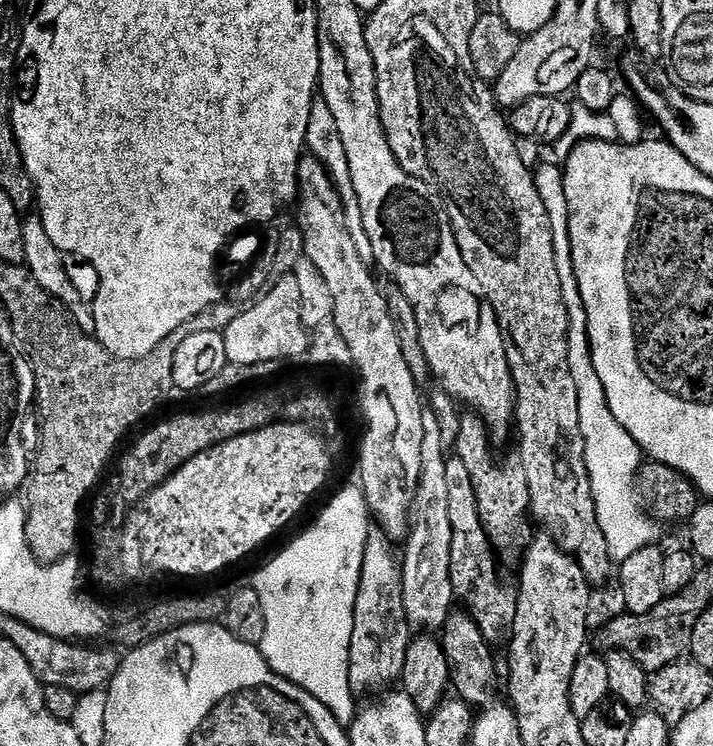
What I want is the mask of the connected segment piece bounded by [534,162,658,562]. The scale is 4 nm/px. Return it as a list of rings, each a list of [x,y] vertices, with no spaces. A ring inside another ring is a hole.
[[[541,163],[535,169],[538,194],[542,194],[542,206],[550,218],[550,234],[554,238],[554,266],[558,266],[558,282],[562,286],[562,302],[568,311],[568,361],[570,374],[574,374],[574,386],[578,386],[578,414],[582,426],[582,438],[586,450],[586,466],[590,474],[590,486],[598,510],[598,526],[606,534],[606,546],[610,546],[613,561],[622,562],[638,550],[651,548],[657,543],[657,521],[646,511],[637,491],[637,477],[642,465],[642,453],[638,442],[630,438],[628,431],[610,414],[606,402],[606,390],[598,370],[594,370],[592,348],[588,345],[588,319],[582,294],[578,290],[578,278],[574,274],[574,262],[570,250],[568,229],[568,203],[561,165]]]

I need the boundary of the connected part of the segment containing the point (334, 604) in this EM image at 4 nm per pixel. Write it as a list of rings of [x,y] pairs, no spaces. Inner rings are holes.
[[[363,487],[344,488],[328,505],[324,508],[324,513],[297,538],[293,544],[288,544],[260,573],[256,576],[254,587],[258,598],[262,598],[262,607],[266,610],[266,638],[262,638],[259,644],[261,654],[264,660],[273,670],[282,678],[286,678],[291,684],[297,684],[302,690],[306,690],[314,698],[318,698],[318,702],[322,702],[322,706],[326,706],[326,710],[330,710],[330,714],[334,714],[334,718],[339,722],[345,730],[351,729],[352,724],[356,721],[356,713],[358,711],[357,697],[350,686],[350,678],[348,671],[350,670],[350,638],[354,638],[354,606],[358,598],[358,586],[362,578],[362,562],[366,554],[366,542],[370,531],[370,513],[368,511],[368,503],[364,497]]]

